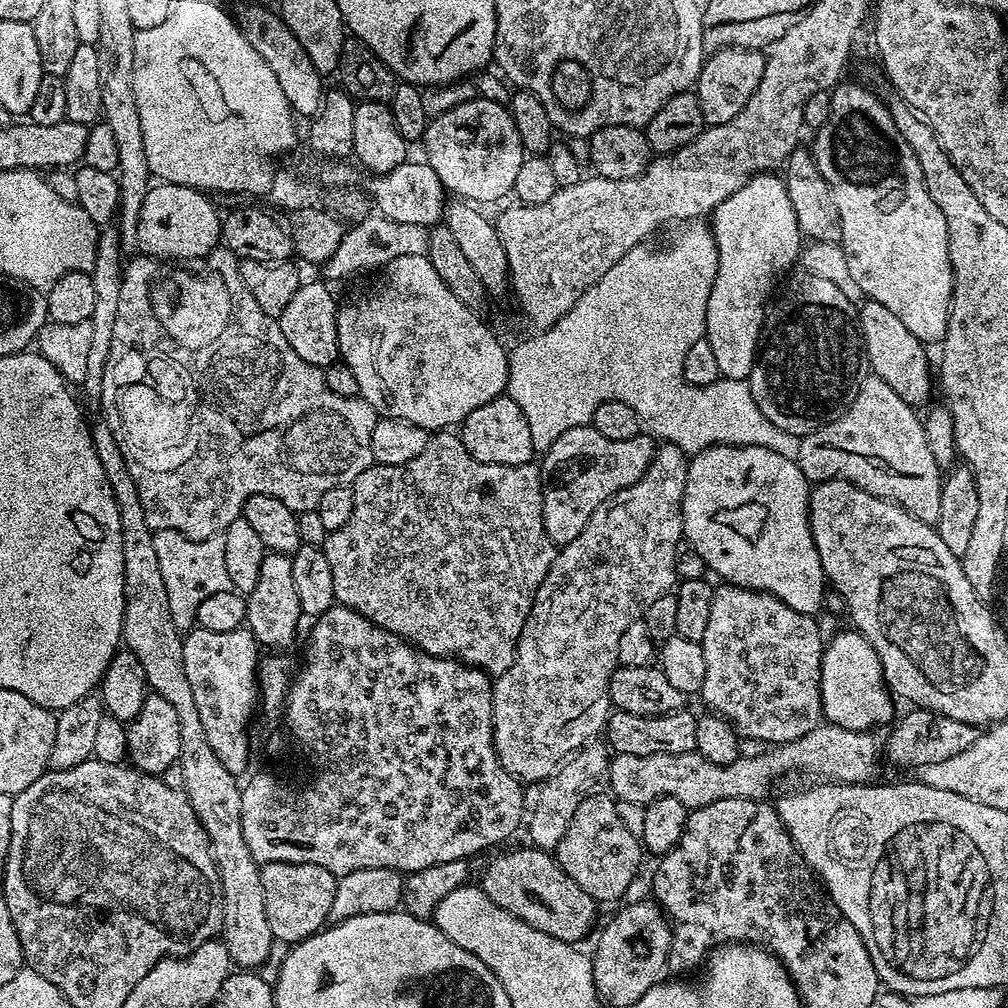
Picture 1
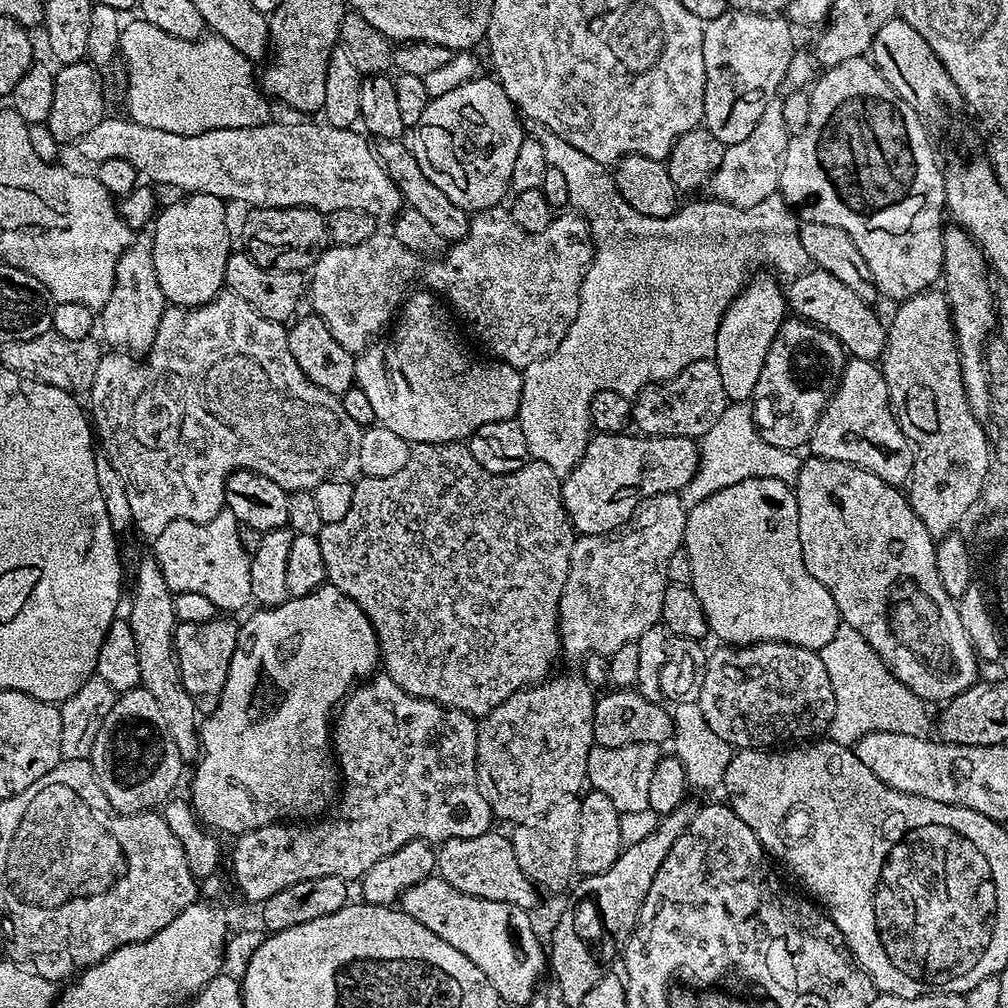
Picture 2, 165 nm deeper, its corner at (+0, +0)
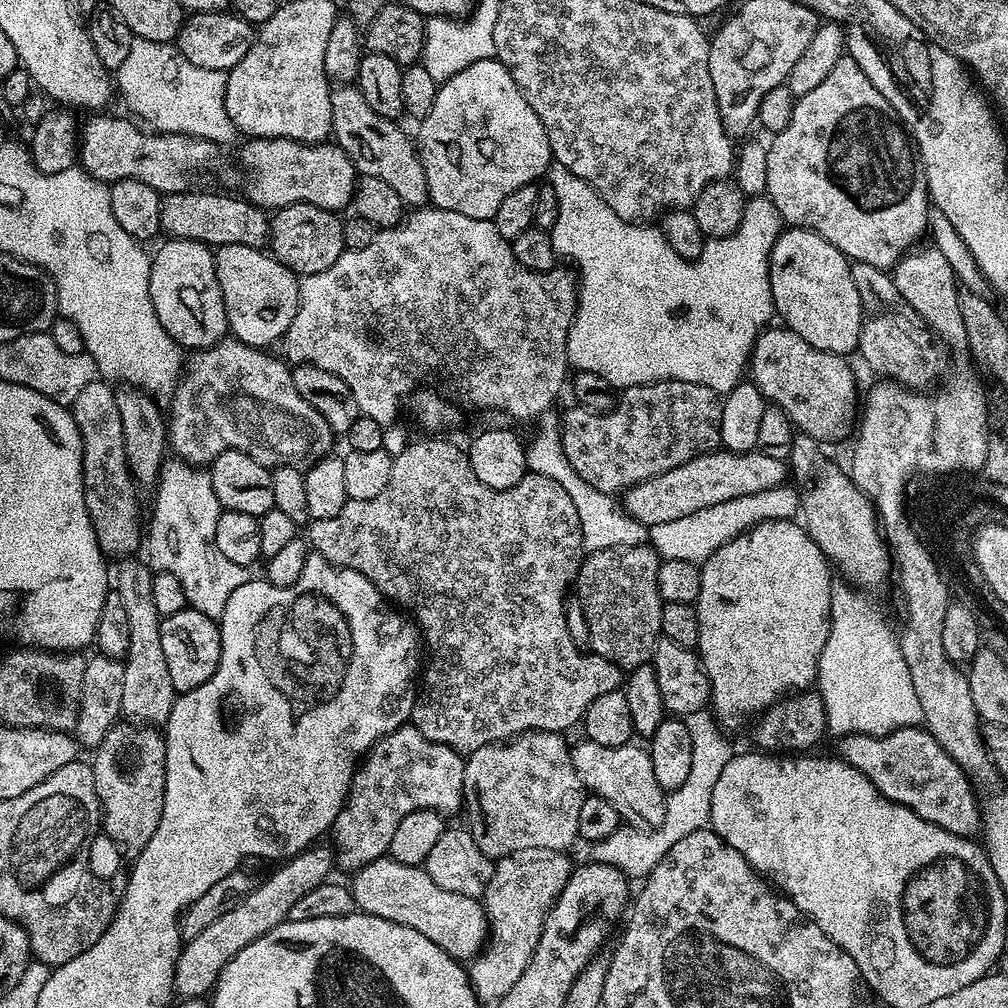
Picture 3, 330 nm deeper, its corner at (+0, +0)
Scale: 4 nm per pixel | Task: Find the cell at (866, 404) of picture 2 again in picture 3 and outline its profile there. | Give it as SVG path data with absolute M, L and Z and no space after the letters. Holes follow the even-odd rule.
M769 326L757 336L750 357L751 383L769 405L785 412L803 435L821 442L840 440L858 420L856 376L845 357L818 350L783 326Z

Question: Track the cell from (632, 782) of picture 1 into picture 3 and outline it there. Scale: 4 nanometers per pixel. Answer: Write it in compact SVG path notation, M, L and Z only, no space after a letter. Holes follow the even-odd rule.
M587 738L581 739L581 744L571 749L574 770L578 770L578 778L582 778L585 789L591 795L606 798L614 810L618 810L621 821L629 828L651 830L662 826L662 818L666 818L666 793L658 786L658 778L654 778L654 762L651 751L647 747L639 748L636 742L622 746L598 746L598 742Z

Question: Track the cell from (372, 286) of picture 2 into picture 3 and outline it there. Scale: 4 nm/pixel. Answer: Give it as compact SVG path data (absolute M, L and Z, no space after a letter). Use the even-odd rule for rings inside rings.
M420 206L409 211L393 228L379 229L370 246L347 249L326 270L301 279L298 314L294 314L294 322L290 322L288 333L282 337L282 345L288 351L287 359L293 365L313 364L322 370L330 370L330 374L338 374L338 378L342 378L342 382L350 386L350 394L354 394L354 402L358 402L360 415L374 418L374 422L385 426L397 423L396 415L399 414L404 399L408 395L409 399L417 391L416 380L424 380L427 376L445 380L449 390L462 403L469 404L472 408L481 408L484 412L497 408L502 415L509 416L512 420L535 421L551 409L548 407L555 402L556 395L563 388L565 391L566 381L570 376L568 331L576 313L578 280L569 272L563 266L551 268L549 272L535 272L522 266L522 262L514 258L510 241L498 234L495 219L466 218L466 214L458 214L454 210Z

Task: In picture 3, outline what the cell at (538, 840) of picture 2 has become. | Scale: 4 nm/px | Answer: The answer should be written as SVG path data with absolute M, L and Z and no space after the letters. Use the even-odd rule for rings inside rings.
M531 848L530 850L518 850L514 854L495 861L492 877L484 888L482 897L484 913L488 915L489 937L484 947L472 957L466 968L468 980L472 983L474 994L479 998L481 1005L496 1005L509 992L510 986L514 986L514 982L518 982L518 978L522 978L522 970L526 970L526 966L538 946L538 938L542 938L548 911L554 906L558 894L562 894L572 873L574 860L571 855L569 855L570 857L568 855L567 851L555 852L545 848Z

